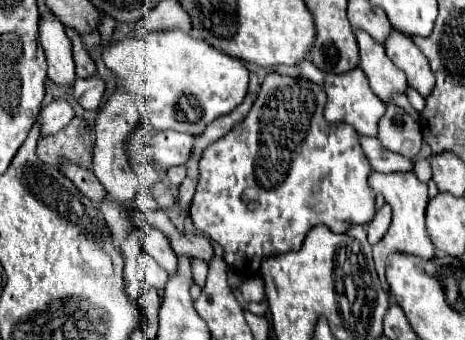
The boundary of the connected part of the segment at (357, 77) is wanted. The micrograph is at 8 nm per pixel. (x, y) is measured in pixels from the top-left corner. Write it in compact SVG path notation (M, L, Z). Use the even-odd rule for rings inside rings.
M353 68L345 74L325 74L323 88L327 92L327 106L325 106L325 118L329 122L347 122L351 124L361 136L375 136L377 134L377 122L385 114L387 104L373 94L369 88L369 82L365 78L365 72L361 68Z

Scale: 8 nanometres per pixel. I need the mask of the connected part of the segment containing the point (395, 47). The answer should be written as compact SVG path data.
M391 30L385 40L385 50L391 62L405 72L409 86L413 86L421 96L427 96L435 84L435 78L431 74L427 58L417 46L413 46L411 38L405 38L405 34L397 34L397 30Z

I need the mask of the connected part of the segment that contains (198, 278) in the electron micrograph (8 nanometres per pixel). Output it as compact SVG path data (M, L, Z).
M193 258L191 266L193 266L193 280L203 286L205 278L207 278L207 264L203 260L199 260L199 258Z

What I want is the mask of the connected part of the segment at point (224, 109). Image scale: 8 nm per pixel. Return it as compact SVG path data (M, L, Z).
M161 30L147 36L127 36L103 50L103 62L117 74L121 86L133 94L133 103L141 118L145 118L157 130L179 130L191 136L203 134L213 120L239 106L249 84L249 72L241 60L221 54L221 50L213 50L213 46L193 38L191 34L185 34L183 30Z

